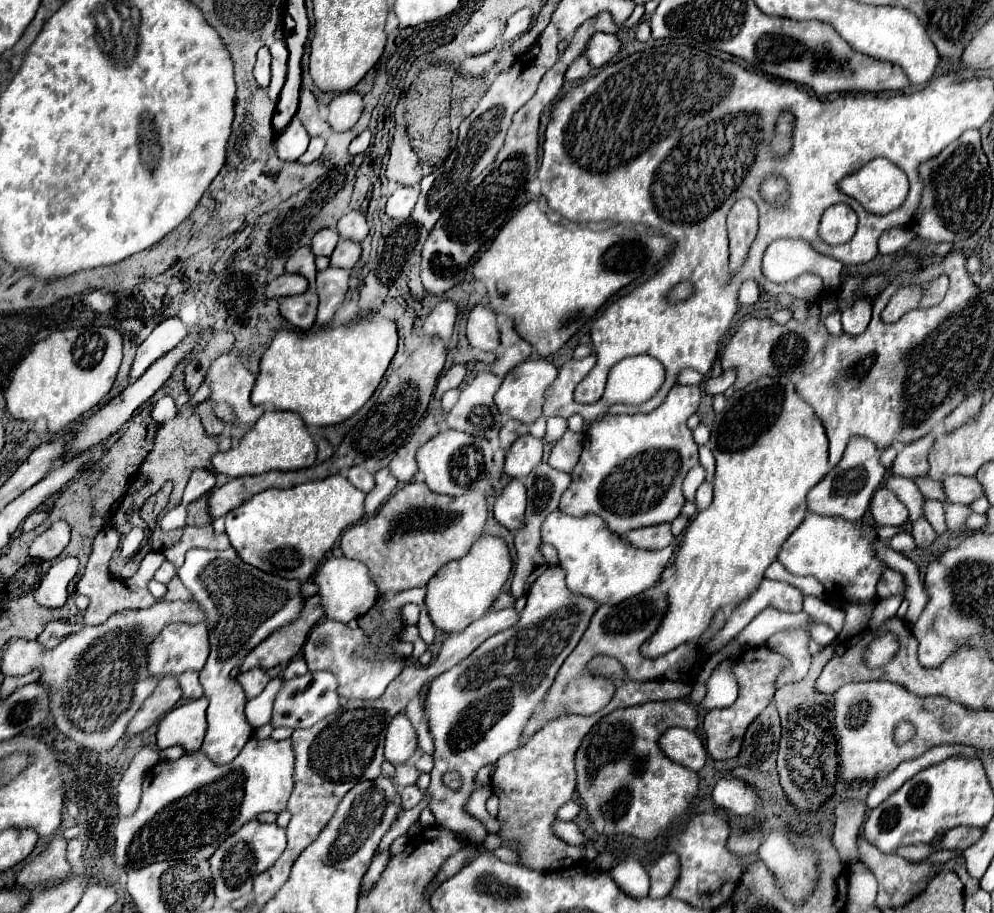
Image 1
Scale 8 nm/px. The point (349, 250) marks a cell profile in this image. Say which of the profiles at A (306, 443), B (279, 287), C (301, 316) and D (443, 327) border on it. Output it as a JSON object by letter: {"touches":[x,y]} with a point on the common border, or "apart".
{"A":"apart","B":"apart","C":"apart","D":"apart"}

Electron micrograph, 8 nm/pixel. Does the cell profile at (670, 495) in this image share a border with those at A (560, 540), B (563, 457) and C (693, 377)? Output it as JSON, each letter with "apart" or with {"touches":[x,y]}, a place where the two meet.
{"A":{"touches":[596,517]},"B":{"touches":[580,452]},"C":{"touches":[689,384]}}

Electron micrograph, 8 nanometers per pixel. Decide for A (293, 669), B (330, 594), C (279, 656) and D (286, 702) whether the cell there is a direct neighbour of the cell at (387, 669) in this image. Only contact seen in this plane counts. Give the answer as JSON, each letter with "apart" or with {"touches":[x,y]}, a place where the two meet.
{"A":{"touches":[305,661]},"B":{"touches":[335,620]},"C":{"touches":[307,636]},"D":{"touches":[334,675]}}

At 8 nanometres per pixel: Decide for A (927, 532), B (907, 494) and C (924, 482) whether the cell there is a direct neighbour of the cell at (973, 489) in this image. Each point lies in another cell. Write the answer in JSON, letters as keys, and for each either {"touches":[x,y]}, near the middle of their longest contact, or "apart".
{"A":"apart","B":"apart","C":{"touches":[943,491]}}

